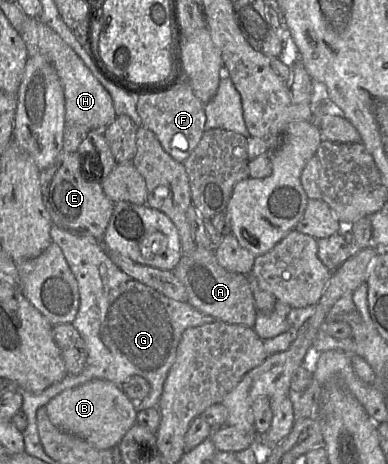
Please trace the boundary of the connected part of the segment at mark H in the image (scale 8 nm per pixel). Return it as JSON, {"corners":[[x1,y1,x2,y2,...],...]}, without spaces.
{"corners":[[27,16,21,26,20,34,26,43,29,57,35,55,47,57,55,68,64,89,66,123,82,124,90,130,95,130,107,127,116,119,117,115,109,92,57,32,39,18]]}

